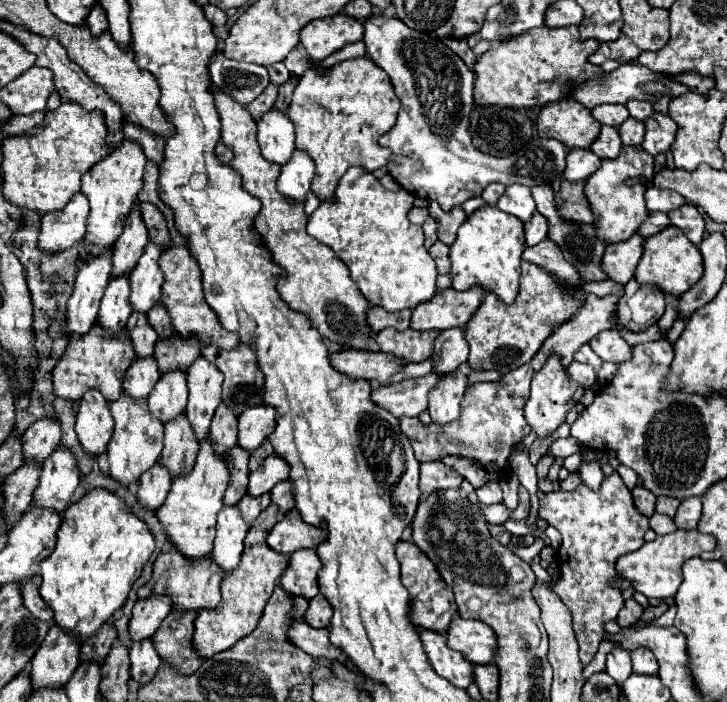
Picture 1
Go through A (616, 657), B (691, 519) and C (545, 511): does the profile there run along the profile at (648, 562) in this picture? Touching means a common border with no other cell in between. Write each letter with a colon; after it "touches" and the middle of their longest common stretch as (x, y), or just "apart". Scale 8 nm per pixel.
A: apart
B: touches (680, 528)
C: touches (623, 555)

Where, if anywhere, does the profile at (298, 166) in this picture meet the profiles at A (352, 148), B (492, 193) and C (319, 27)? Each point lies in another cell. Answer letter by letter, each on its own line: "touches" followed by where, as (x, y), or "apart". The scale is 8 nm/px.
A: touches (312, 161)
B: apart
C: apart

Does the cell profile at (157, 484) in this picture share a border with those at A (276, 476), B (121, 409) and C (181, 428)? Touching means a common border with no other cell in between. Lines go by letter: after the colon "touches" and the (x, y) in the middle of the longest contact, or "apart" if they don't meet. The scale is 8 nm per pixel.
A: apart
B: touches (146, 471)
C: touches (166, 469)

